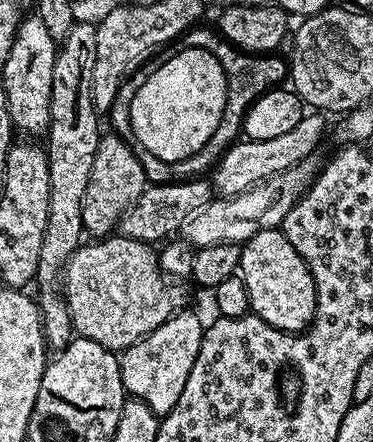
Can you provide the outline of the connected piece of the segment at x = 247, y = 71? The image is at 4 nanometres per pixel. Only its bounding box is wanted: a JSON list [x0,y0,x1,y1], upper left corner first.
[134,27,289,183]

